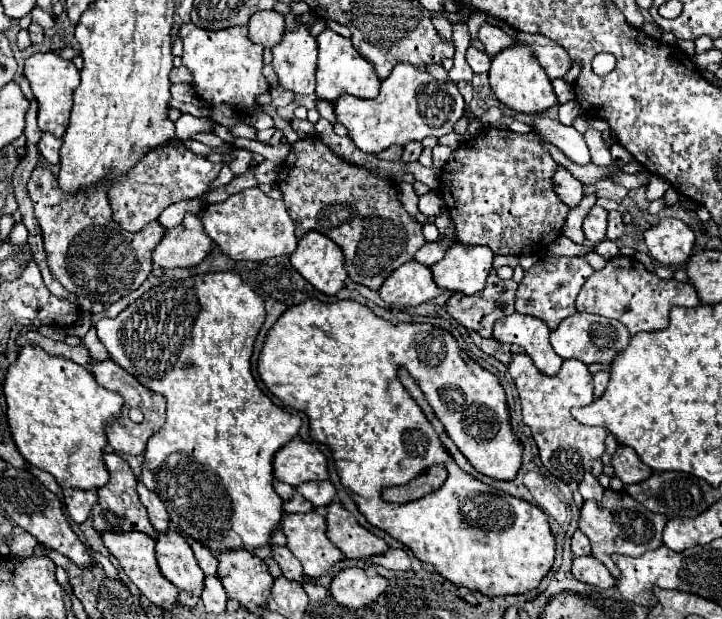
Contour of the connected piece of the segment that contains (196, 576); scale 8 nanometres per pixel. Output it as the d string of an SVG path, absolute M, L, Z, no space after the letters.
M176 531L158 533L156 539L156 561L160 573L178 589L200 593L204 589L204 573L200 571L192 549L186 539Z

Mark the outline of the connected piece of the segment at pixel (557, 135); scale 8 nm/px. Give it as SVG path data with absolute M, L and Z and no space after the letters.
M538 115L532 123L532 131L540 139L544 139L544 141L556 145L558 149L562 149L564 155L570 157L574 163L578 163L578 165L588 165L590 163L588 145L584 141L584 137L574 127L566 127L556 119L548 119L544 115Z

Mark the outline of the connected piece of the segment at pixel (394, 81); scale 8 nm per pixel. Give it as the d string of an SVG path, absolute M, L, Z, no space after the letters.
M412 63L394 67L388 79L382 81L376 99L358 99L342 95L336 103L336 117L348 129L348 137L364 153L380 153L390 145L406 145L424 137L442 137L452 131L454 123L464 115L464 99L454 83L438 81L426 71L418 71Z

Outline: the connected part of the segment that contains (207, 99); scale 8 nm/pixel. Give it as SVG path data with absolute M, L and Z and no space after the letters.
M194 23L180 25L180 41L184 45L182 65L192 73L192 89L208 107L222 103L248 111L256 107L256 97L268 93L268 81L262 75L262 51L264 47L254 45L248 39L248 27L230 27L222 31L200 29Z

